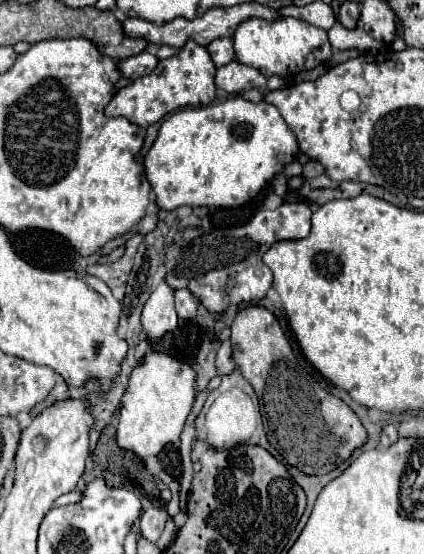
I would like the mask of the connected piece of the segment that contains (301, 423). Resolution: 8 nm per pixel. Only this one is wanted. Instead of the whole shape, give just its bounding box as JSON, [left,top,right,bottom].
[231,305,367,475]

